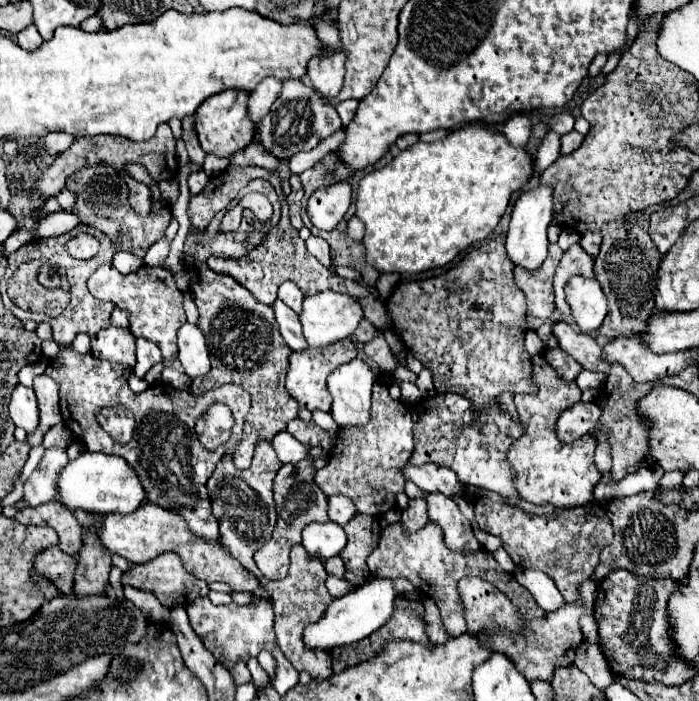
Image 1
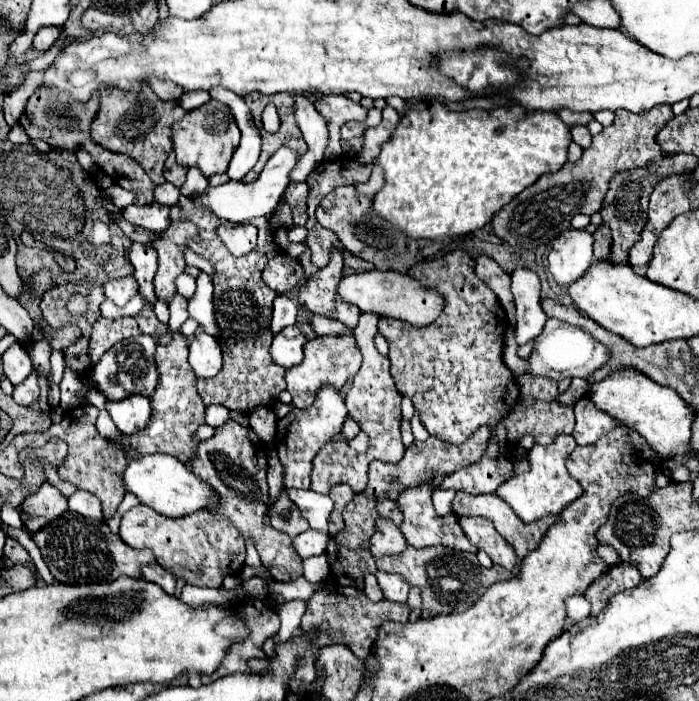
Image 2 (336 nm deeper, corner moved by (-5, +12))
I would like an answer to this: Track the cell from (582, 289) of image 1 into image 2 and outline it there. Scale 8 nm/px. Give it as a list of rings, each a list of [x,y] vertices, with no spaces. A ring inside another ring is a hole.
[[[574,228],[562,232],[552,244],[548,262],[550,262],[550,274],[558,284],[562,286],[574,284],[594,264],[592,236],[584,230]]]

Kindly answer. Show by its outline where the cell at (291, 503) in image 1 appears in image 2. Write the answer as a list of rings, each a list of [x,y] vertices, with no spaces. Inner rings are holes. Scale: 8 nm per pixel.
[[[282,492],[282,496],[278,496],[278,500],[272,504],[270,524],[272,524],[272,528],[276,528],[292,538],[308,528],[308,522],[300,516],[300,510],[296,508],[296,504],[292,504],[292,500],[288,500],[286,492]]]

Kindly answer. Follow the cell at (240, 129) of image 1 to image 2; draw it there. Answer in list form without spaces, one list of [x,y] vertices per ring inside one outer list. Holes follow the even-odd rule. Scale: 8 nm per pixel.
[[[210,100],[200,108],[186,112],[186,116],[172,126],[172,142],[178,164],[186,168],[200,168],[200,172],[210,178],[212,174],[224,174],[236,144],[240,144],[240,130],[236,128],[236,120],[232,120],[232,112],[226,104],[218,100]]]

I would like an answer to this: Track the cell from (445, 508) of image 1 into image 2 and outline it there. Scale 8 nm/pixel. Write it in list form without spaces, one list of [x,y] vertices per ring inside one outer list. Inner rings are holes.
[[[420,484],[420,486],[414,486],[414,488],[408,488],[404,490],[400,496],[398,496],[398,502],[400,502],[400,510],[404,514],[404,522],[400,524],[400,530],[406,538],[406,542],[414,548],[424,548],[424,546],[448,546],[452,550],[466,550],[466,552],[472,552],[476,554],[478,548],[470,544],[470,540],[466,538],[466,534],[462,532],[460,524],[458,524],[458,518],[456,516],[438,516],[434,512],[434,506],[432,506],[432,486],[430,484]]]

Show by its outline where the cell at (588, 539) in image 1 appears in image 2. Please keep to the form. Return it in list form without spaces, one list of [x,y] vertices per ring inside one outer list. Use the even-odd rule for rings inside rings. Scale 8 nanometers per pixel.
[[[456,492],[456,498],[454,498],[452,506],[454,506],[454,512],[456,512],[458,516],[484,516],[484,518],[490,518],[490,520],[494,522],[496,532],[516,550],[516,554],[518,554],[520,560],[524,560],[534,548],[538,548],[538,544],[540,544],[540,540],[544,538],[544,534],[548,532],[548,528],[560,520],[560,516],[546,516],[546,518],[542,518],[542,520],[524,524],[524,522],[514,514],[514,510],[512,510],[498,494],[474,496],[474,494],[466,494],[466,492]]]

